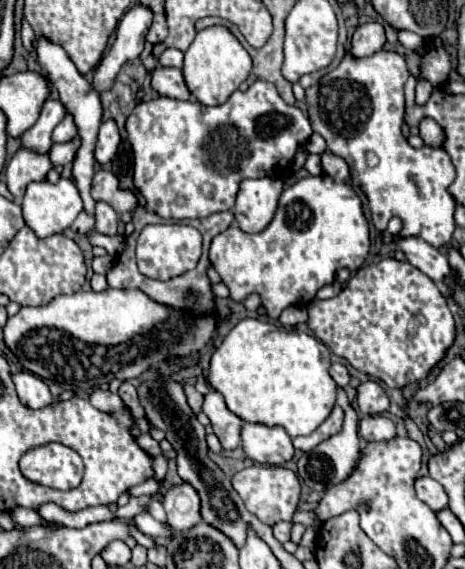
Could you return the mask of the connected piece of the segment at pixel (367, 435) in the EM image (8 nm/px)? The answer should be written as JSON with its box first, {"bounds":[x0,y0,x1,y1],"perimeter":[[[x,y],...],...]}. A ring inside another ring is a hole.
{"bounds":[359,415,395,441],"perimeter":[[[369,415],[359,421],[359,433],[365,441],[389,441],[395,433],[395,423],[385,415]]]}

